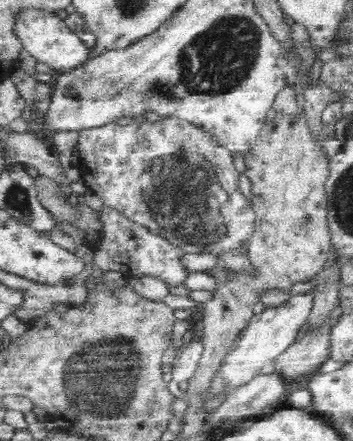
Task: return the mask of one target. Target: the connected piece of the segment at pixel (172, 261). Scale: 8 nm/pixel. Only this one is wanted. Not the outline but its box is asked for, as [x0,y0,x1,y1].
[92,205,188,288]

